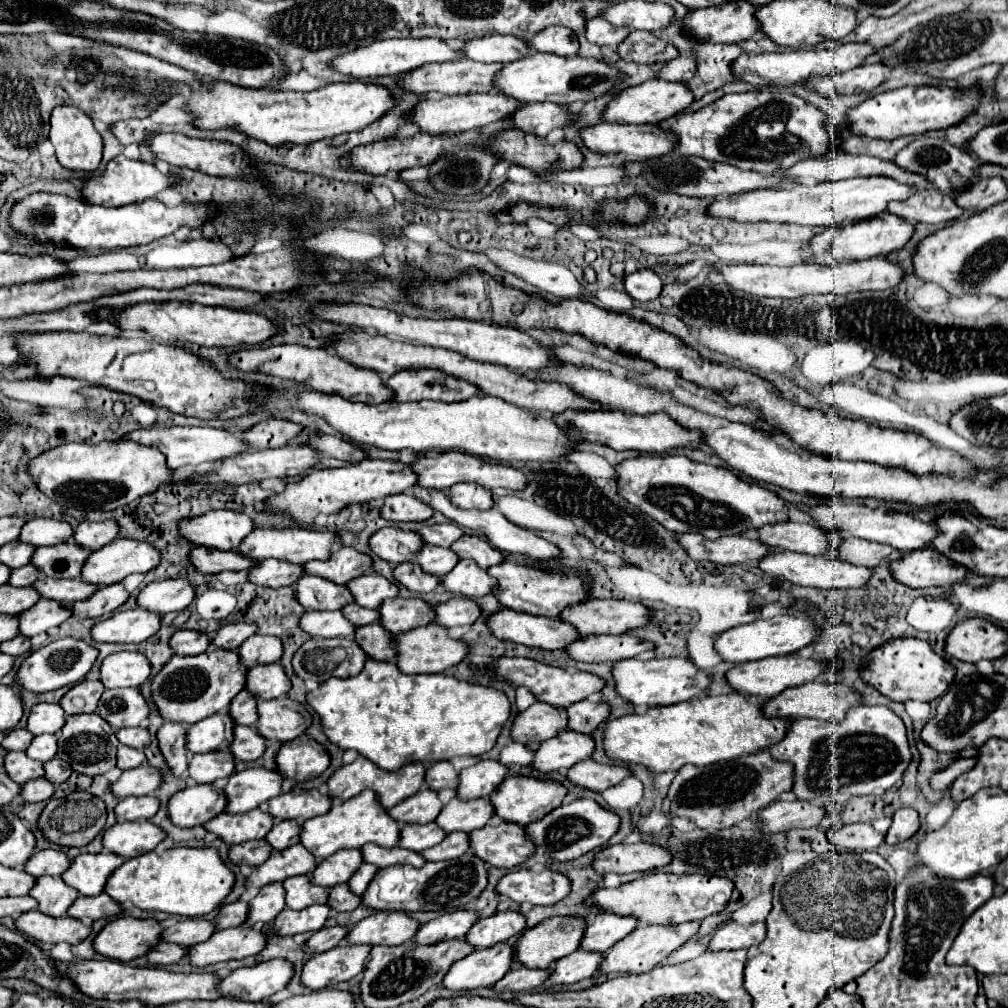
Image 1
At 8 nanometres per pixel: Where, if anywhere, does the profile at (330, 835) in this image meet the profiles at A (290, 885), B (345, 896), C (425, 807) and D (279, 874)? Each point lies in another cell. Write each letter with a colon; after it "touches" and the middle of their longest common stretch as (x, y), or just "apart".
A: apart
B: apart
C: touches (392, 818)
D: touches (308, 851)

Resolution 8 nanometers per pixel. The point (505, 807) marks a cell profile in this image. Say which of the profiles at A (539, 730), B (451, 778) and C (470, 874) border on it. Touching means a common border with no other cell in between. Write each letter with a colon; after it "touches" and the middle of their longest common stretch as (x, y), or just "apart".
A: apart
B: apart
C: apart

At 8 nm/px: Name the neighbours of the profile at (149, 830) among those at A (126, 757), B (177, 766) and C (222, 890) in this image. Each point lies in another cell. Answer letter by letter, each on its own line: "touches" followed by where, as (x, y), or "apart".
A: apart
B: apart
C: touches (139, 854)

